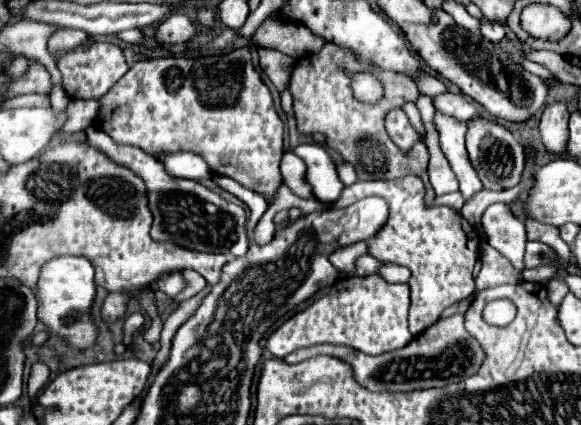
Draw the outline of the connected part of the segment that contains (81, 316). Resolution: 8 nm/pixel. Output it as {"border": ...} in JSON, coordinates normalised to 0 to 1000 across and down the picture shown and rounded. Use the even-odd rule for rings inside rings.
{"border":[[[100,602],[72,626],[64,664],[65,755],[81,767],[81,776],[120,807],[124,819],[148,824],[165,809],[169,767],[158,748],[158,715],[165,696],[162,631],[145,602]]]}

